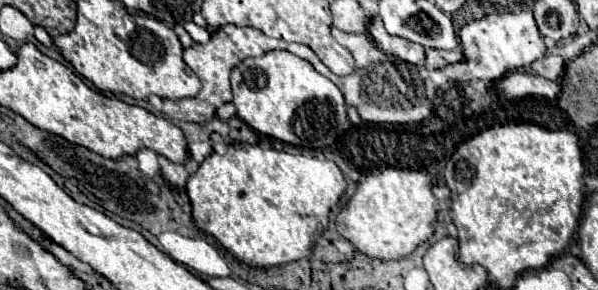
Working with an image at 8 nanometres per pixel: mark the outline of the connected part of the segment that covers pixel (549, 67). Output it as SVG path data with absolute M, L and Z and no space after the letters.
M548 55L540 61L538 73L550 81L558 81L564 75L564 59L560 55Z

